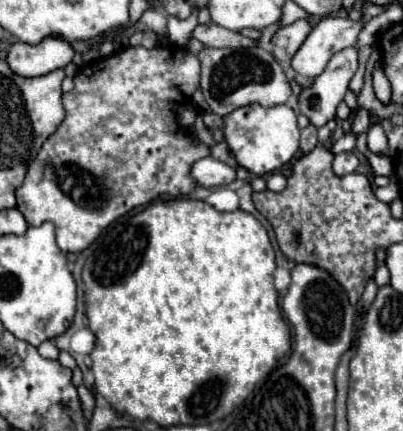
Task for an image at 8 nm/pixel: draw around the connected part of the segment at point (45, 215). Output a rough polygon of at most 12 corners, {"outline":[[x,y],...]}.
{"outline":[[126,47],[84,65],[16,189],[64,253],[158,195],[188,195],[170,109],[196,55]]}

